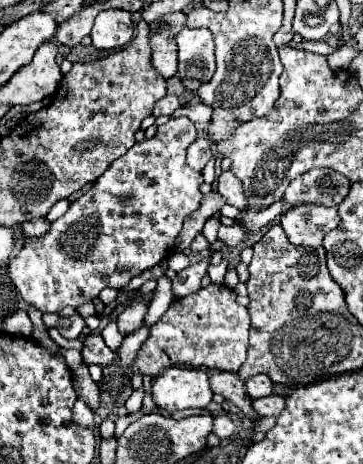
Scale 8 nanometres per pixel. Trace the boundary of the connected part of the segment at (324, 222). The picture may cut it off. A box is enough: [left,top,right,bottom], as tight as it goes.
[280,205,338,247]

